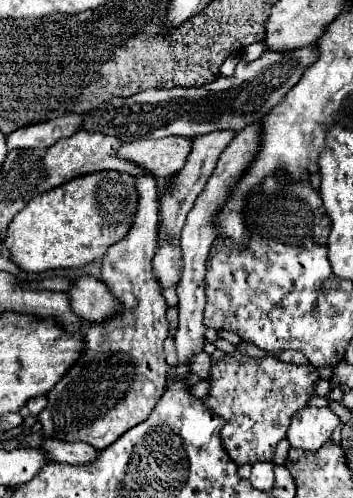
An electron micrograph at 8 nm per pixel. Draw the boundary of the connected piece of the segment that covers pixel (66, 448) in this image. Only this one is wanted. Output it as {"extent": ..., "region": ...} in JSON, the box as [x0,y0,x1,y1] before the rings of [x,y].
{"extent":[42,437,98,465],"region":[[[44,437],[42,441],[44,451],[48,451],[48,455],[52,455],[52,461],[56,463],[68,463],[68,465],[86,465],[90,461],[96,459],[98,451],[88,445],[88,443],[68,443],[68,441],[60,441],[60,439],[50,439]]]}

